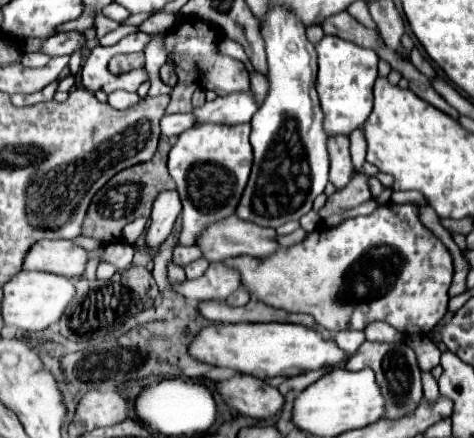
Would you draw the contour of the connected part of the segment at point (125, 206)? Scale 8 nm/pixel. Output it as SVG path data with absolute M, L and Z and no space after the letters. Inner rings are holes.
M161 137L153 159L117 173L101 191L95 193L95 197L89 205L89 211L87 211L87 219L83 223L83 235L105 241L105 243L113 243L113 241L121 239L121 231L129 221L133 221L137 217L149 219L157 193L175 189L173 179L167 171L167 153L173 147L173 141L175 141L173 137Z

